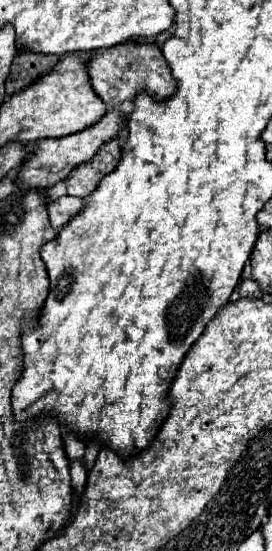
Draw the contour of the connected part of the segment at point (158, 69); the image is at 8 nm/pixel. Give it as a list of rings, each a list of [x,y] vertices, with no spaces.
[[[124,43],[106,51],[96,51],[90,57],[88,73],[94,91],[106,105],[120,105],[124,101],[134,101],[140,91],[148,91],[158,99],[168,99],[168,95],[176,91],[176,83],[172,83],[172,73],[168,71],[168,63],[164,63],[160,49],[154,45]]]

